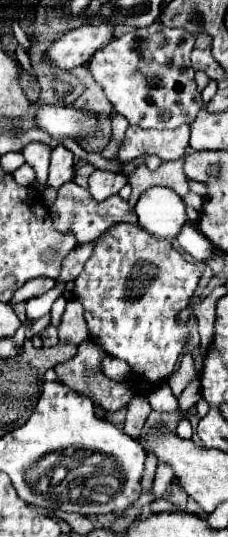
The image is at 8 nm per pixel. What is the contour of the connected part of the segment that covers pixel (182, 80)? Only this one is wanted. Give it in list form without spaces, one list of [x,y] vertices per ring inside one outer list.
[[[156,21],[150,27],[124,33],[122,37],[112,37],[112,43],[96,51],[86,67],[94,77],[94,81],[104,89],[114,109],[120,115],[124,115],[130,125],[138,125],[144,129],[176,129],[184,123],[192,123],[204,105],[196,89],[194,69],[190,67],[192,45],[194,45],[194,37],[188,31],[168,29]]]

